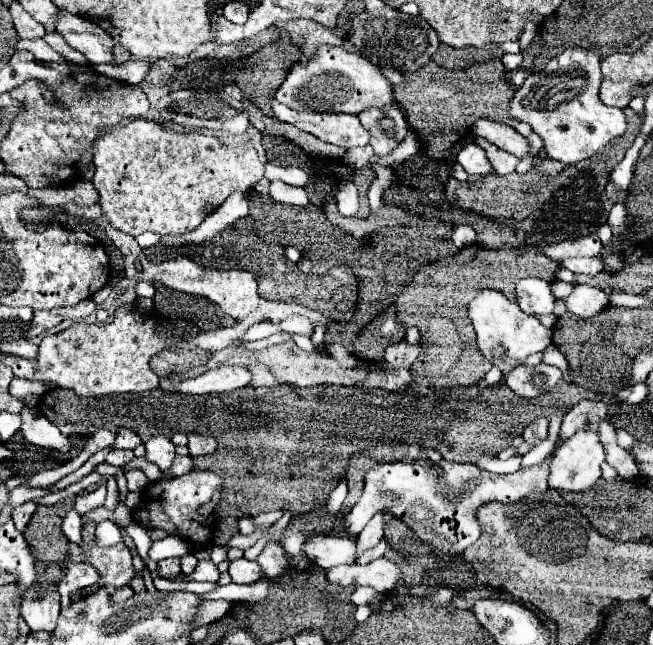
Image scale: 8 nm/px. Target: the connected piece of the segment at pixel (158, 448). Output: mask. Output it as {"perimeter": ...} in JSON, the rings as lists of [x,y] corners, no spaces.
{"perimeter":[[[149,438],[145,442],[147,462],[155,464],[161,472],[167,472],[175,460],[175,446],[169,438]]]}

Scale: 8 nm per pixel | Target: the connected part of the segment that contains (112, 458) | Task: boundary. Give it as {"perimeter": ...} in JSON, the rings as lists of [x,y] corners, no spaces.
{"perimeter":[[[111,450],[107,454],[105,462],[111,464],[111,466],[115,466],[115,468],[125,468],[133,458],[135,458],[135,454],[131,450]]]}

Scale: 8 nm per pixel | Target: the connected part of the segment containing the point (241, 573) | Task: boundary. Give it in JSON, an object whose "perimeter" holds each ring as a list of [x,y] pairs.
{"perimeter":[[[239,558],[229,562],[229,574],[235,584],[253,584],[261,578],[261,568],[257,562],[249,562],[247,558]]]}

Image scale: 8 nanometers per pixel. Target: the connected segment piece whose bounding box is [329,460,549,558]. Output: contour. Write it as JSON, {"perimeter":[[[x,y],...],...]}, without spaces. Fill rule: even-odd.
{"perimeter":[[[417,460],[411,464],[403,464],[403,462],[395,462],[395,464],[375,464],[371,470],[367,470],[365,474],[365,488],[363,488],[363,496],[359,500],[357,506],[351,508],[349,514],[345,514],[341,518],[341,522],[329,530],[331,536],[339,536],[339,538],[355,538],[365,524],[373,518],[375,512],[379,510],[387,510],[391,512],[395,518],[403,520],[415,534],[417,538],[429,546],[429,550],[437,556],[451,556],[451,554],[461,554],[467,546],[471,546],[473,542],[479,540],[481,528],[477,522],[477,508],[483,506],[485,502],[489,502],[489,492],[491,494],[533,494],[533,492],[545,492],[547,490],[547,474],[549,474],[549,466],[531,466],[513,474],[493,474],[487,470],[481,470],[473,464],[459,464],[459,462],[447,462],[441,460],[439,464],[431,464],[427,460]]]}

